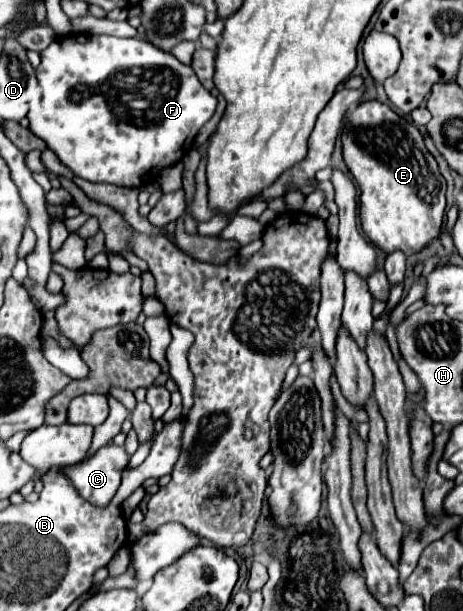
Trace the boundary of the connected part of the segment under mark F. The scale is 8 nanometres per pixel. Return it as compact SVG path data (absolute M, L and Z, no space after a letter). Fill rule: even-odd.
M64 35L58 37L56 41L52 41L42 53L42 61L36 69L36 77L38 77L38 85L42 89L42 101L40 101L40 111L38 113L28 113L28 121L30 121L30 131L40 137L42 141L46 141L48 149L52 149L58 159L76 175L82 177L86 181L92 183L112 183L112 185L120 185L120 187L130 187L130 189L138 189L142 187L148 179L156 177L162 169L166 169L168 165L178 163L186 151L190 149L190 145L194 143L194 137L198 133L198 129L214 115L216 111L216 97L206 91L198 79L196 73L192 71L190 65L180 63L174 55L156 49L154 45L140 41L140 39L120 39L120 37L110 37L110 35L100 35L100 37L92 37L92 35Z

